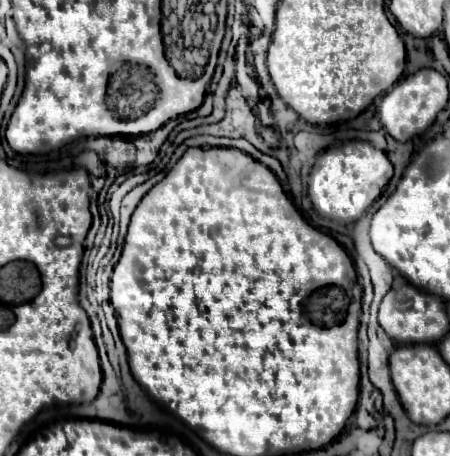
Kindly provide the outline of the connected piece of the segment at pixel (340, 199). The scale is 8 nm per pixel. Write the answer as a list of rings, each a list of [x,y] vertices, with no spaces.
[[[354,140],[328,148],[316,158],[316,164],[310,172],[308,196],[320,216],[338,222],[354,222],[364,216],[368,206],[381,196],[390,178],[392,164],[386,154],[374,148],[370,142]]]

